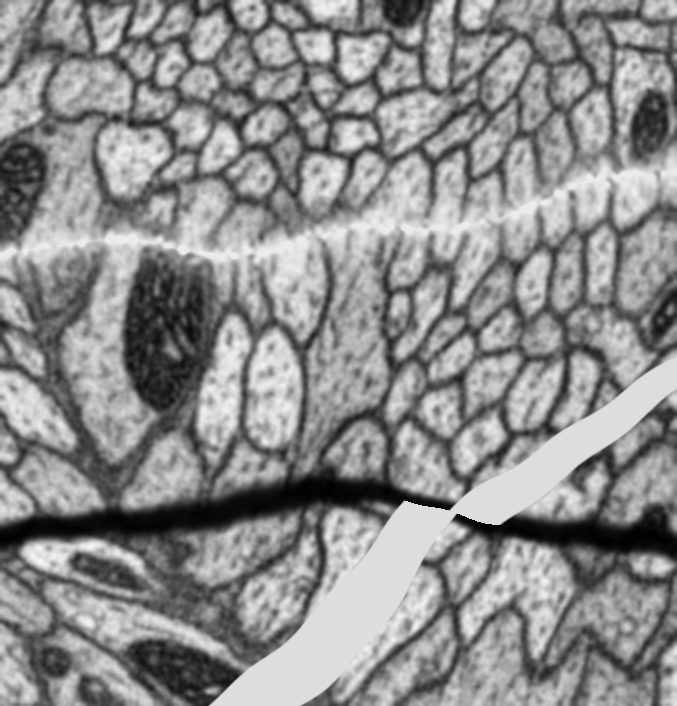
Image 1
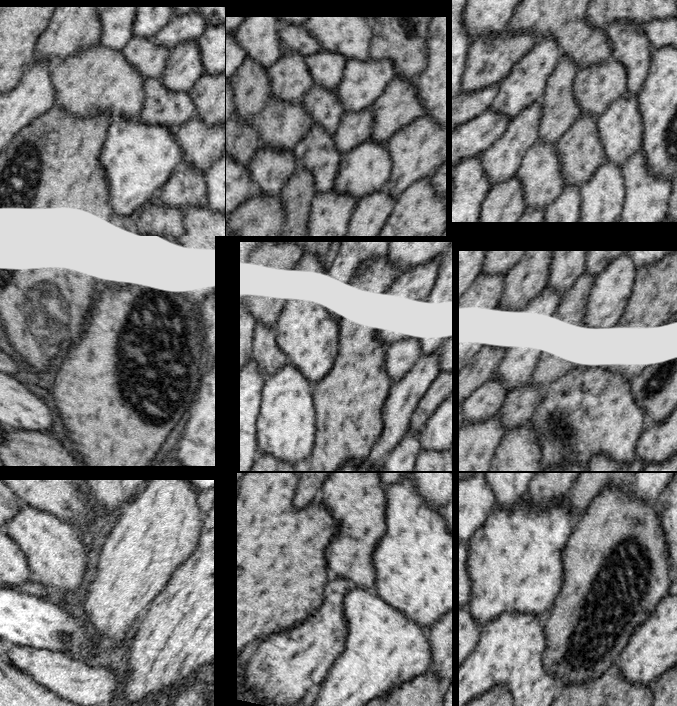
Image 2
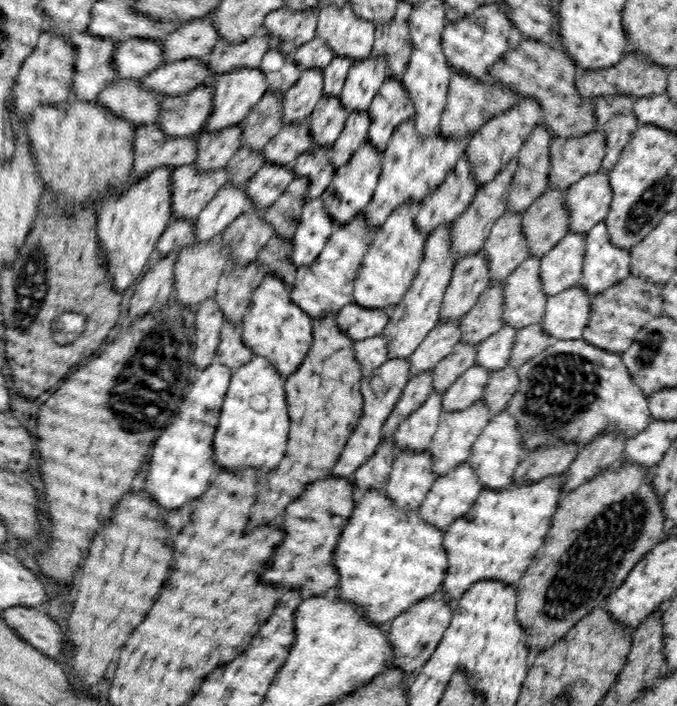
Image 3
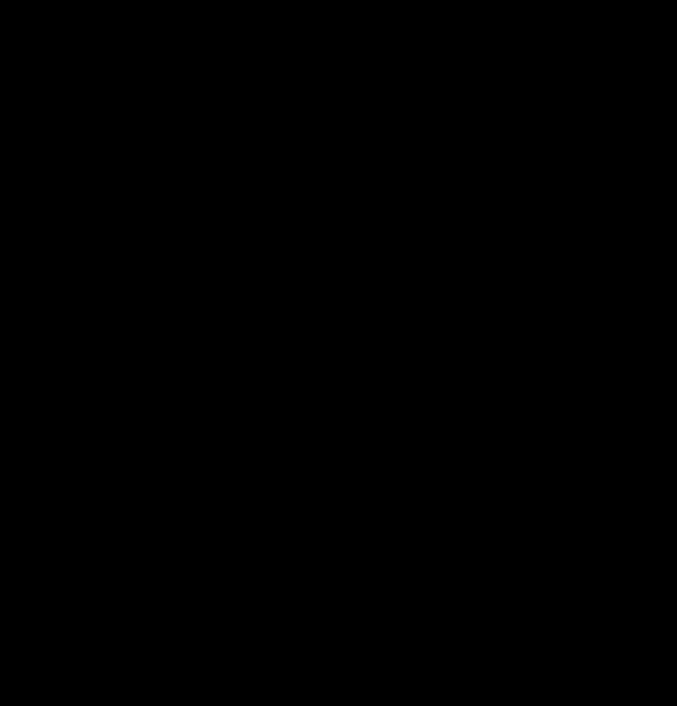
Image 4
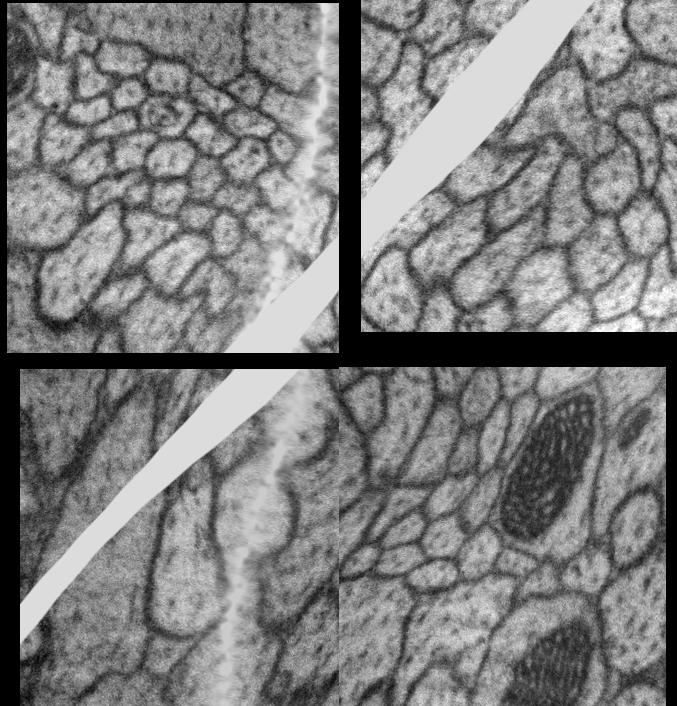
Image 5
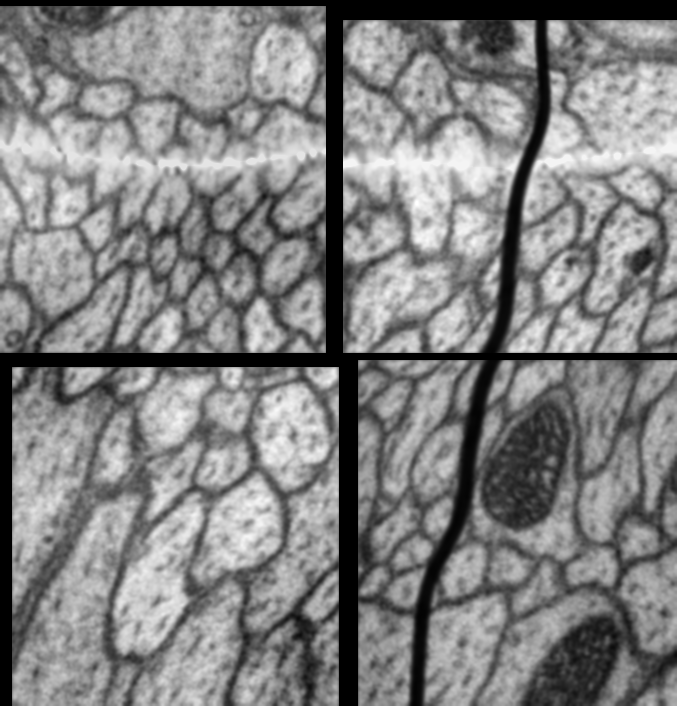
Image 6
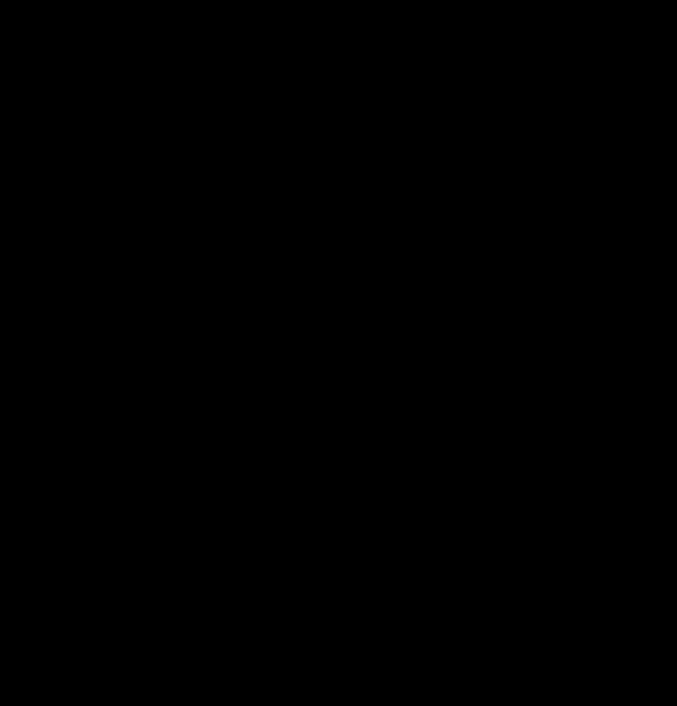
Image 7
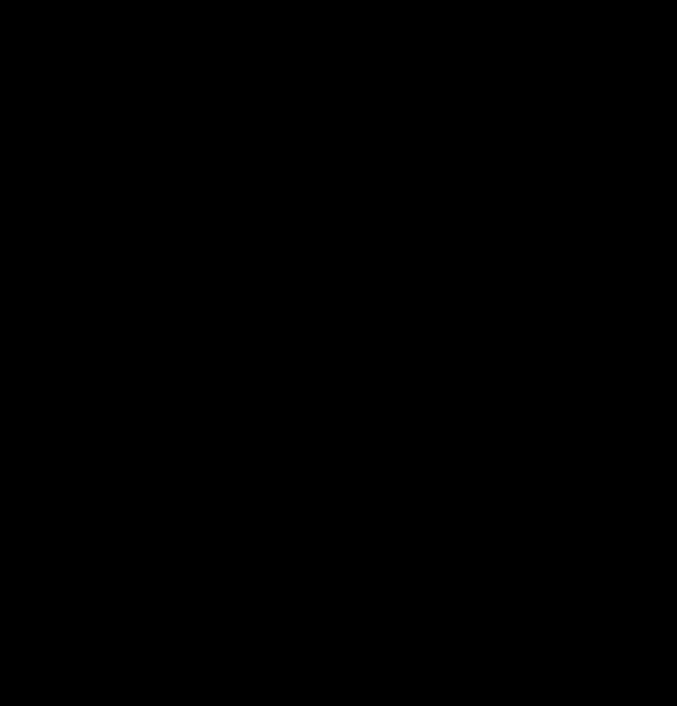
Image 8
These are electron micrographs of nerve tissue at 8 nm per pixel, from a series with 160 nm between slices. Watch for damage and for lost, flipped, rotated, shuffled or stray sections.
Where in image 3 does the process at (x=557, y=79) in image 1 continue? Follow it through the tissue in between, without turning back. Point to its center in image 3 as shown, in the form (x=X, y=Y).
(x=572, y=160)

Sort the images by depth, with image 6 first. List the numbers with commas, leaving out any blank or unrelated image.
6, 5, 3, 2, 1

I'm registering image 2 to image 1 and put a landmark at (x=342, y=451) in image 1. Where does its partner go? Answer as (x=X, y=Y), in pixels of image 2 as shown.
(x=356, y=453)

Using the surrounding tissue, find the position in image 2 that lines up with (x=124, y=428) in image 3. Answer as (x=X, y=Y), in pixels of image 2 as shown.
(x=139, y=435)

